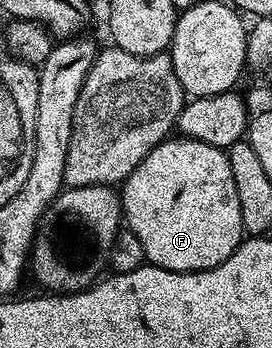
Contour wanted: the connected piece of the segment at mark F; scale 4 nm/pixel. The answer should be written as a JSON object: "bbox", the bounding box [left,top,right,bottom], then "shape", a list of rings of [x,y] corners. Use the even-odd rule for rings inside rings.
{"bbox":[119,136,243,274],"shape":[[[170,136],[160,142],[125,177],[119,190],[124,225],[143,244],[145,262],[164,270],[192,274],[195,270],[210,270],[227,260],[243,241],[239,196],[235,193],[235,180],[231,177],[231,164],[226,151],[194,138]]]}

